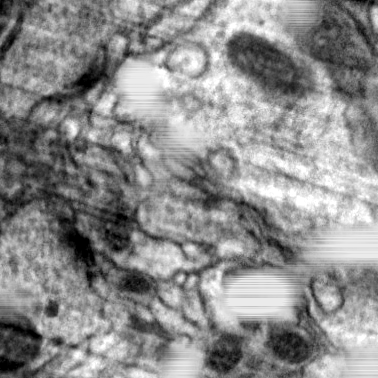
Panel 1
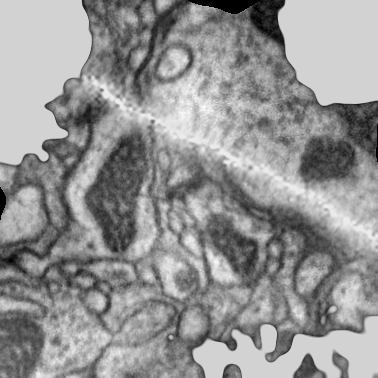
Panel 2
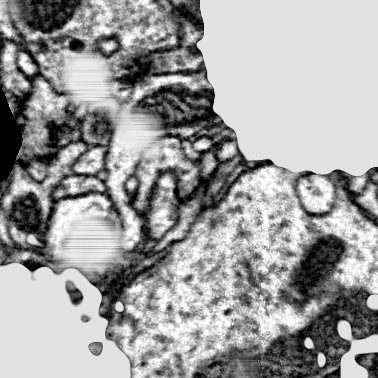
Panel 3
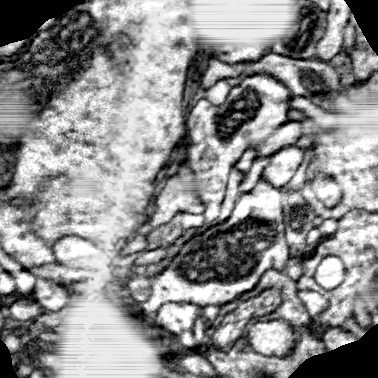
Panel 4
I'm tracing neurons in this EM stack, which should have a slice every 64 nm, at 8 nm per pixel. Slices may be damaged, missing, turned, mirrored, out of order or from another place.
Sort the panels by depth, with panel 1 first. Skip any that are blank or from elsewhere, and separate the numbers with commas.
1, 3, 4, 2

